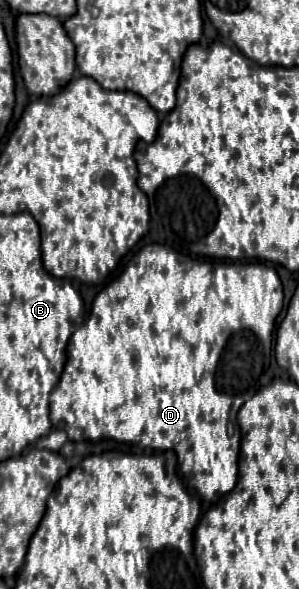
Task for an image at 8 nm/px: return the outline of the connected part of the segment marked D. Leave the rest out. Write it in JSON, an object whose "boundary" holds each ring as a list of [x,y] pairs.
{"boundary":[[[146,244],[142,246],[122,268],[122,272],[104,286],[94,302],[90,316],[86,322],[70,336],[66,346],[66,364],[60,374],[60,382],[50,392],[50,422],[54,428],[64,430],[70,440],[84,440],[84,430],[88,440],[100,440],[100,438],[114,438],[118,442],[132,442],[142,448],[150,450],[174,450],[178,456],[180,470],[188,482],[190,488],[194,488],[206,502],[214,504],[220,500],[220,496],[228,494],[236,482],[238,482],[238,448],[240,448],[240,428],[236,424],[236,414],[240,406],[252,398],[264,384],[262,376],[266,374],[272,358],[272,330],[276,316],[282,310],[282,282],[278,280],[278,274],[268,264],[242,264],[242,262],[218,262],[218,260],[204,260],[194,256],[184,256],[164,244]]]}

